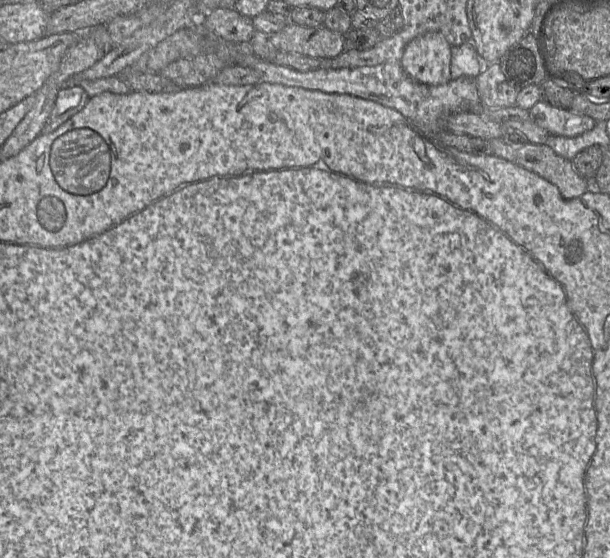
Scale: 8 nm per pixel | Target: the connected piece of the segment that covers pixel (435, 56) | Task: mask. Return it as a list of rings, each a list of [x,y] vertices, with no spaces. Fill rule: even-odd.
[[[439,32],[420,35],[406,45],[400,64],[419,83],[446,84],[451,80],[451,46]]]

